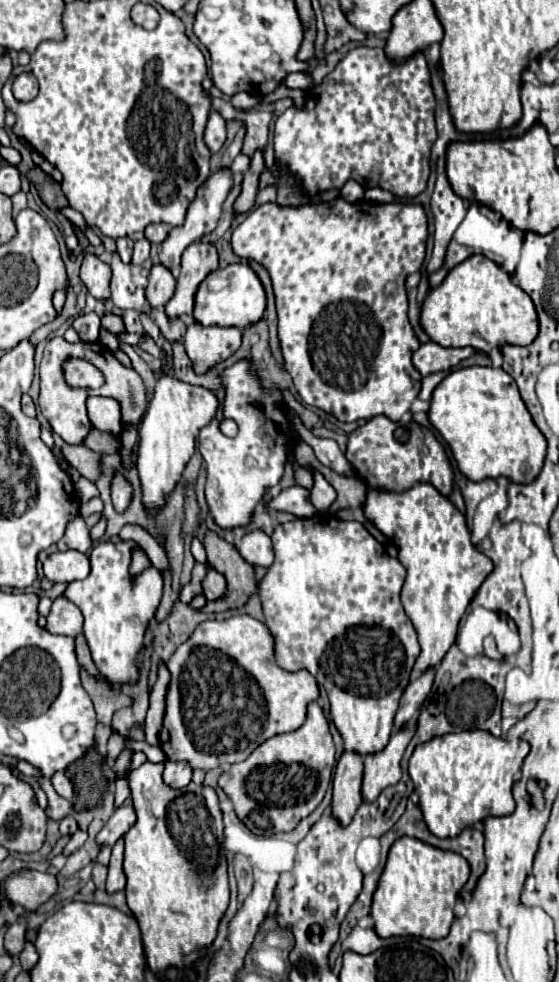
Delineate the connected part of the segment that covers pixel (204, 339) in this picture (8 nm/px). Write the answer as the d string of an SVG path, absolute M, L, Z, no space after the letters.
M191 324L187 326L183 346L193 362L195 374L205 374L239 350L241 332L237 328L205 328L201 324Z

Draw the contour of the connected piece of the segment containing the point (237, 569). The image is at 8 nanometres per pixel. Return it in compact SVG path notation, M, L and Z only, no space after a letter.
M207 532L203 546L207 550L207 560L211 568L221 572L227 578L229 586L227 594L215 602L207 602L203 612L225 612L233 608L243 608L251 594L259 588L255 568L247 564L233 546L229 546L213 532Z

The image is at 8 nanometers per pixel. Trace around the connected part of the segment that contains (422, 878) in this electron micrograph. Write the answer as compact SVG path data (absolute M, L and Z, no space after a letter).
M403 836L393 842L379 886L373 894L371 918L375 920L375 932L381 938L391 936L421 936L439 940L449 934L453 924L453 906L465 882L471 876L471 868L463 862L463 856L455 852L439 850L417 838Z

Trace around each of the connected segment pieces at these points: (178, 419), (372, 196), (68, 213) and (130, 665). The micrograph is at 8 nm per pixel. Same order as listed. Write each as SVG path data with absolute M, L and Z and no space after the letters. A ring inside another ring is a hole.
M161 376L157 380L155 398L149 404L149 410L139 430L137 470L143 486L143 500L147 506L163 506L165 494L169 494L175 488L185 464L193 456L195 438L199 430L215 418L217 408L217 394L209 388L191 386L171 376Z
M367 188L365 190L365 200L367 202L375 202L375 204L387 204L387 202L393 202L393 194L389 190L383 190L383 188Z
M65 207L61 209L60 212L67 217L67 219L74 225L76 225L81 230L84 230L87 226L83 216L71 207Z
M135 540L115 546L104 546L104 542L97 542L89 556L91 574L85 580L67 584L67 590L63 592L63 596L83 612L83 634L89 644L91 658L99 670L99 682L105 686L135 684L141 678L139 656L143 650L143 636L155 620L155 612L163 596L163 572L153 564L149 564L147 570L139 572L137 576L131 576L129 566L133 550L137 548L141 546ZM133 618L141 618L141 624L131 622Z

